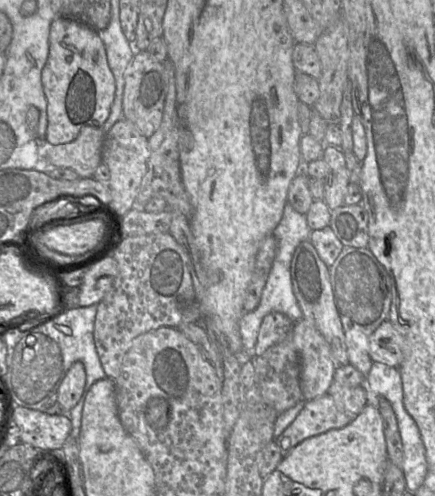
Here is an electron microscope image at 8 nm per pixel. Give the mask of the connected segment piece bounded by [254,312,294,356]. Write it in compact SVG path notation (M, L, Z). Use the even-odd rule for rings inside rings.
M280 312L264 316L254 347L255 356L262 355L268 348L282 341L291 333L293 324L292 320Z

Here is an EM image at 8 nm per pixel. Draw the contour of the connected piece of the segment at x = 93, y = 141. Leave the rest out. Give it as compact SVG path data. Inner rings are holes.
M86 126L72 142L51 147L47 159L57 168L74 170L80 178L93 178L96 168L102 162L104 138L103 127Z

